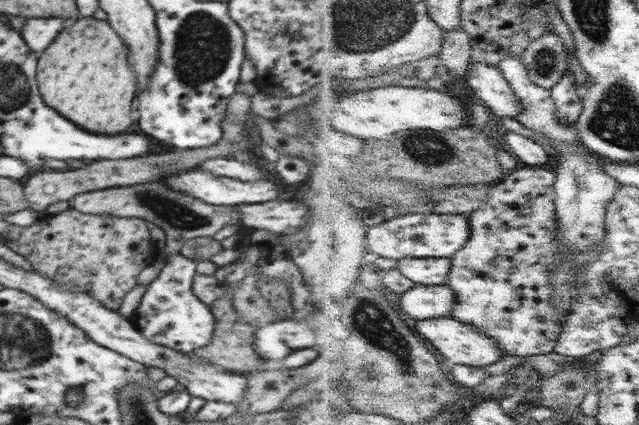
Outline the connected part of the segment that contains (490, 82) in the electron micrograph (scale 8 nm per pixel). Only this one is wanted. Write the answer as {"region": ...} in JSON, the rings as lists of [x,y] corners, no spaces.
{"region":[[[472,62],[467,80],[477,99],[487,105],[495,116],[516,119],[526,110],[499,66]]]}

